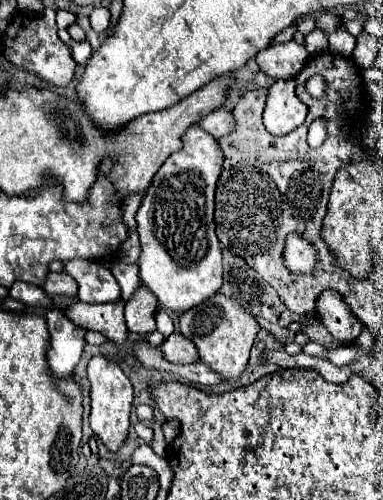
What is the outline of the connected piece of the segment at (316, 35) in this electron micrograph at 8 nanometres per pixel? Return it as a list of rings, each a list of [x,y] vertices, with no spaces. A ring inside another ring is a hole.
[[[314,29],[308,35],[308,51],[310,53],[322,53],[322,51],[326,51],[326,35],[320,29]]]

